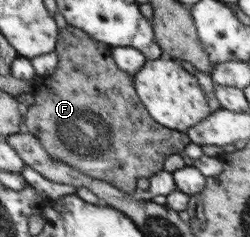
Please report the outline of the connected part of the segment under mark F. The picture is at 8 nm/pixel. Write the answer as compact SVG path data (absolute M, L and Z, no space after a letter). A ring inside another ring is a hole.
M91 39L91 69L85 73L79 69L75 47L58 44L56 53L58 63L55 71L49 76L35 77L35 102L25 112L25 131L37 137L53 160L134 194L138 191L137 180L143 177L150 179L164 169L164 161L168 156L183 154L190 143L189 136L184 131L169 129L151 117L136 93L134 77L114 63L111 47Z

